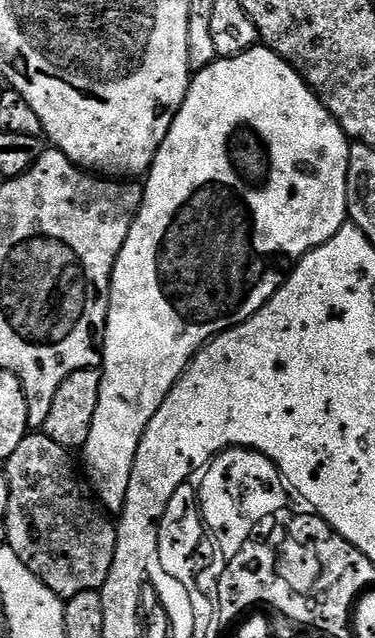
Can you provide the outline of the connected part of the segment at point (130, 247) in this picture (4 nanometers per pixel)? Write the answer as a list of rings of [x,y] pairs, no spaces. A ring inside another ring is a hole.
[[[256,47],[236,57],[219,57],[192,76],[185,103],[181,103],[169,127],[169,135],[165,135],[165,143],[161,143],[155,161],[146,174],[143,202],[121,247],[121,255],[117,255],[111,276],[111,306],[107,316],[107,330],[103,336],[101,395],[97,399],[97,411],[93,414],[93,427],[89,427],[89,439],[81,450],[81,465],[85,470],[86,480],[100,506],[108,514],[122,513],[125,491],[129,491],[129,479],[135,466],[141,435],[145,427],[149,427],[149,419],[157,415],[157,407],[165,403],[165,395],[169,395],[195,354],[212,337],[232,329],[242,321],[248,321],[278,291],[285,275],[291,272],[293,263],[298,262],[309,250],[324,245],[330,237],[337,235],[337,231],[347,221],[347,160],[350,150],[347,134],[308,87],[302,75],[269,48]]]

